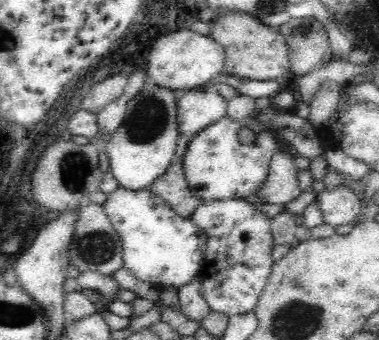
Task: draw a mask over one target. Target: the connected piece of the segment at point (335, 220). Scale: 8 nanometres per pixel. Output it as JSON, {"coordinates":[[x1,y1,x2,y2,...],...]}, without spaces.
{"coordinates":[[347,186,333,190,323,189,316,197,316,206,323,214,323,221,334,227,346,225,360,214,361,198]]}

